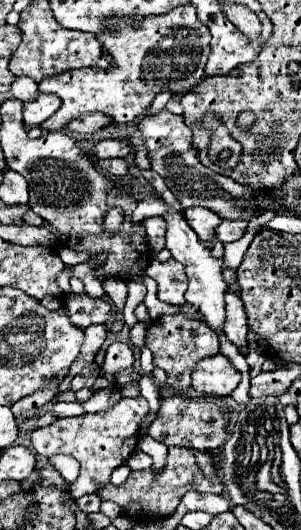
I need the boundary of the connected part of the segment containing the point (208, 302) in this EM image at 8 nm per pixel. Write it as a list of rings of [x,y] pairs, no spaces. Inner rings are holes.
[[[145,199],[145,201],[141,201],[133,211],[133,223],[141,223],[143,219],[153,217],[153,215],[161,215],[161,217],[167,219],[167,249],[171,251],[173,259],[177,259],[179,263],[185,265],[185,271],[187,271],[187,277],[189,277],[189,289],[185,293],[187,303],[197,305],[199,311],[205,315],[209,327],[213,331],[221,333],[223,323],[225,323],[225,301],[223,301],[223,297],[225,297],[225,291],[227,291],[227,283],[223,279],[223,257],[215,259],[211,255],[211,247],[203,245],[197,239],[195,231],[185,223],[183,215],[165,209],[163,199]]]

